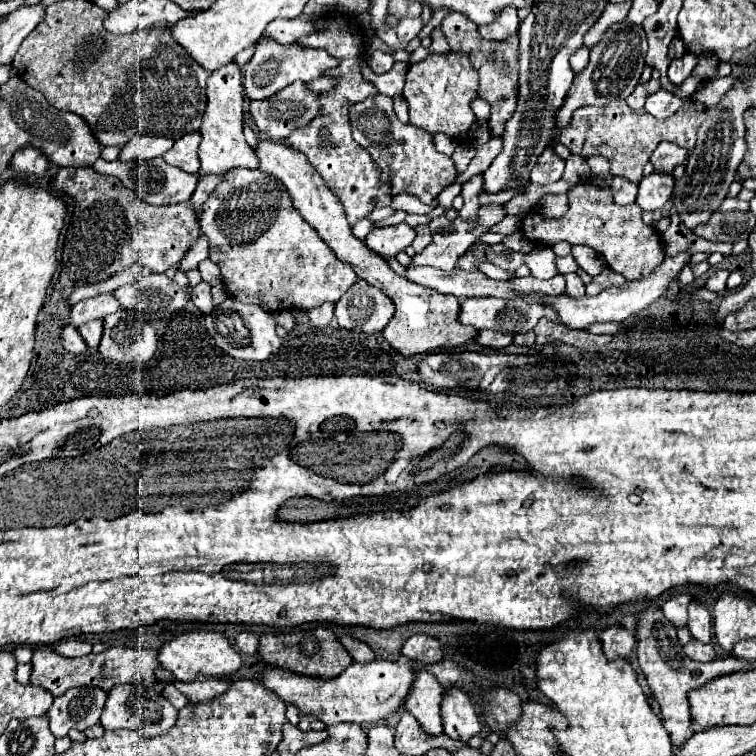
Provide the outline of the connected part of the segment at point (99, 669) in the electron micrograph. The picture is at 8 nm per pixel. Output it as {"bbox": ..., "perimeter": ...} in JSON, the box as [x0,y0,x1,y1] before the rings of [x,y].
{"bbox":[32,648,156,696],"perimeter":[[[36,648],[32,656],[32,686],[40,686],[48,690],[52,696],[62,696],[68,688],[74,686],[100,686],[106,692],[116,684],[136,682],[140,676],[144,682],[156,682],[156,650],[144,648],[108,648],[100,654],[88,654],[82,658],[64,658],[52,648]]]}

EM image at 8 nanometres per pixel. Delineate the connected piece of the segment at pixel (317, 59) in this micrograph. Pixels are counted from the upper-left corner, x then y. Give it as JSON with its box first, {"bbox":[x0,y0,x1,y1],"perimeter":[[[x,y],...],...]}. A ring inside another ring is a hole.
{"bbox":[244,38,336,100],"perimeter":[[[262,38],[252,60],[244,66],[244,90],[250,100],[264,100],[284,90],[292,82],[310,82],[328,70],[328,66],[336,66],[336,58],[324,54],[324,50],[300,50],[300,46],[282,46],[268,38]]]}

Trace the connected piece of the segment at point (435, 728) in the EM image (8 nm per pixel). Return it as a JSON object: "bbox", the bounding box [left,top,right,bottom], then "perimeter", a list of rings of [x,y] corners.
{"bbox":[404,670,444,734],"perimeter":[[[420,670],[410,686],[410,692],[404,700],[404,708],[420,722],[420,726],[428,734],[442,734],[442,718],[440,718],[440,702],[444,688],[436,680],[436,676]]]}

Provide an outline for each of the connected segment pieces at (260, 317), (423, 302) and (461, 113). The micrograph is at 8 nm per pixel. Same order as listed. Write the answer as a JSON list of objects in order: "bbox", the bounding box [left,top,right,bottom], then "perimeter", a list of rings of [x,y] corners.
[{"bbox":[206,298,280,360],"perimeter":[[[236,298],[224,300],[218,308],[214,308],[206,316],[206,328],[208,328],[208,334],[214,338],[214,342],[226,354],[240,360],[266,360],[270,354],[278,352],[280,338],[274,326],[276,326],[276,320],[270,312],[264,312],[256,304],[244,304]]]},{"bbox":[258,140,478,356],"perimeter":[[[258,140],[260,170],[276,176],[288,190],[294,208],[302,214],[302,218],[320,234],[320,238],[334,250],[336,258],[350,264],[358,278],[366,280],[368,284],[380,288],[388,298],[394,302],[394,318],[384,328],[384,338],[392,348],[396,348],[402,356],[416,356],[416,354],[432,354],[440,348],[454,348],[468,344],[478,336],[478,330],[472,326],[462,326],[460,316],[460,300],[456,296],[440,294],[438,290],[408,282],[404,276],[398,276],[384,258],[372,254],[368,246],[352,234],[352,228],[346,220],[344,208],[340,200],[328,190],[322,176],[312,168],[312,164],[304,158],[304,154],[288,148],[282,142]]]},{"bbox":[404,54,478,142],"perimeter":[[[430,54],[422,62],[410,64],[406,72],[406,86],[404,86],[404,98],[410,106],[410,124],[438,134],[444,132],[458,142],[468,140],[468,130],[474,122],[474,112],[470,108],[470,102],[478,96],[478,74],[472,68],[470,60],[462,54]]]}]

